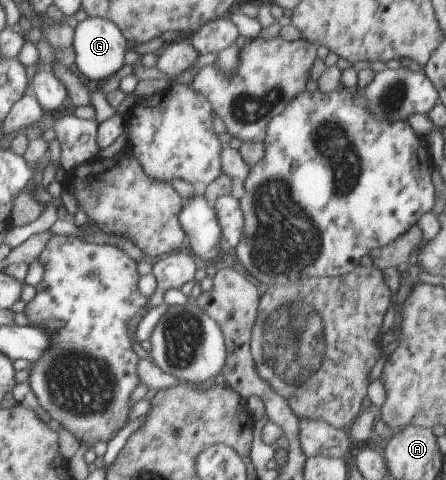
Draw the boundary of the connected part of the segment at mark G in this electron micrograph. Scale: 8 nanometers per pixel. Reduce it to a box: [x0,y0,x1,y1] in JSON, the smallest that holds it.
[72,16,126,79]

